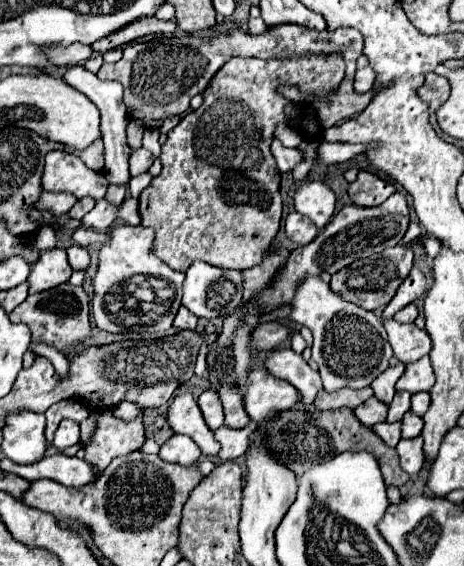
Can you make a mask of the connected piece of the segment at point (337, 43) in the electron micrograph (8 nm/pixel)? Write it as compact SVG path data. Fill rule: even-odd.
M282 24L278 28L270 28L270 32L266 32L262 36L252 36L252 34L244 34L244 32L232 30L228 36L220 36L220 38L212 38L212 40L198 38L198 36L192 36L192 34L184 34L184 36L172 36L166 42L160 42L160 40L158 42L138 42L138 44L126 46L122 60L118 60L116 64L104 64L98 70L98 78L102 78L102 80L118 80L124 86L124 104L128 108L130 118L144 120L146 128L160 128L162 122L168 116L186 114L186 110L190 106L190 100L208 86L210 78L220 70L220 66L230 56L262 56L262 58L292 58L294 60L294 58L302 58L302 56L310 56L310 54L312 56L338 54L346 62L346 76L344 76L342 84L338 86L338 92L334 96L330 96L330 100L314 102L314 106L320 112L320 122L322 122L324 128L330 128L330 126L334 126L334 124L338 124L342 120L348 120L348 118L356 116L358 112L362 112L370 104L370 98L374 96L374 92L378 92L378 88L375 85L366 94L358 94L352 88L354 74L356 74L356 60L362 54L362 34L358 30L354 30L354 28L342 28L342 30L336 30L336 32L316 32L316 30L310 30L306 26L298 26L298 24L286 24L286 26Z

